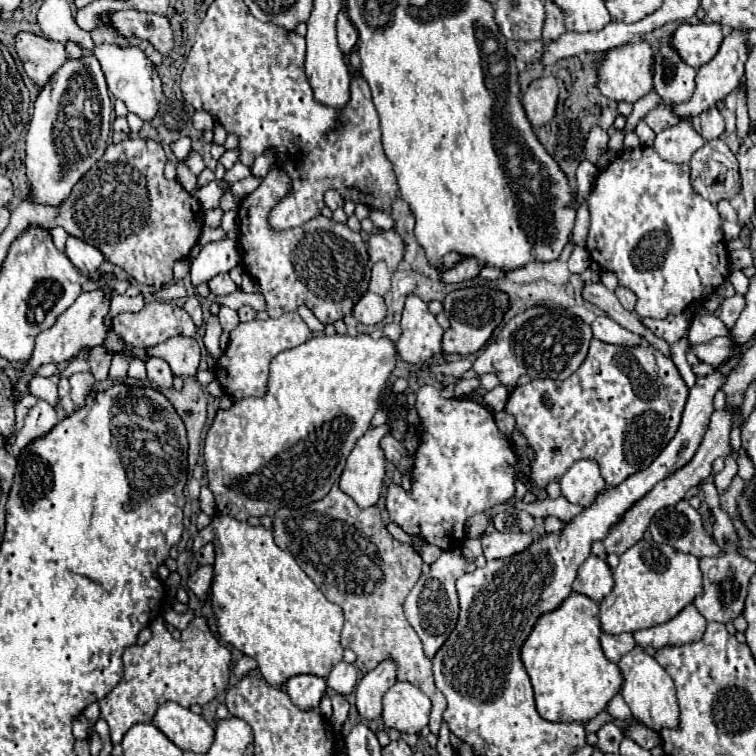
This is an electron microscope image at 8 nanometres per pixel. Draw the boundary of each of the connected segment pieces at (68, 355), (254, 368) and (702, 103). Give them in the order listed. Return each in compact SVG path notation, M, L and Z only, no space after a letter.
M97 287L95 291L91 293L81 293L77 297L77 301L67 309L63 311L57 321L41 331L35 339L35 351L33 351L33 357L29 361L29 365L23 369L23 377L19 379L19 385L15 389L15 395L17 393L27 393L27 381L33 377L33 371L43 365L43 363L63 363L63 361L71 361L75 357L83 357L87 355L93 347L99 347L105 343L107 339L107 333L111 331L111 325L105 321L107 313L109 313L109 305L111 301L107 299L107 295L111 293L113 289L111 287Z
M297 311L285 313L277 319L269 317L267 321L253 319L249 323L239 323L237 329L231 331L229 347L215 361L215 377L233 403L245 397L263 397L267 393L269 363L273 361L273 357L287 349L299 347L301 343L307 343L309 337L313 337L311 329L305 325L305 321L299 317Z
M733 29L727 33L727 37L721 43L719 53L711 59L711 63L703 65L701 69L697 69L697 89L693 93L693 97L687 103L681 103L679 107L673 107L673 111L679 117L687 117L687 115L699 115L711 107L715 107L717 101L721 101L723 97L727 97L731 91L737 89L741 77L743 77L743 65L749 57L749 31L747 29Z

